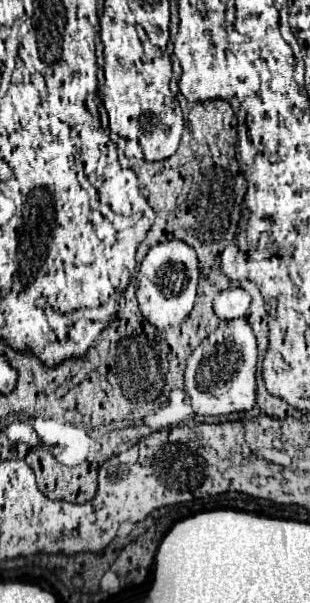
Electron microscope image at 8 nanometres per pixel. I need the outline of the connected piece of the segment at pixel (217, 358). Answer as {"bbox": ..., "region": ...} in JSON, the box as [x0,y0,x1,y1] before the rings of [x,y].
{"bbox":[185,319,257,415],"region":[[[245,319],[221,321],[209,337],[189,355],[185,369],[185,391],[197,415],[227,415],[249,411],[257,403],[257,341]]]}

